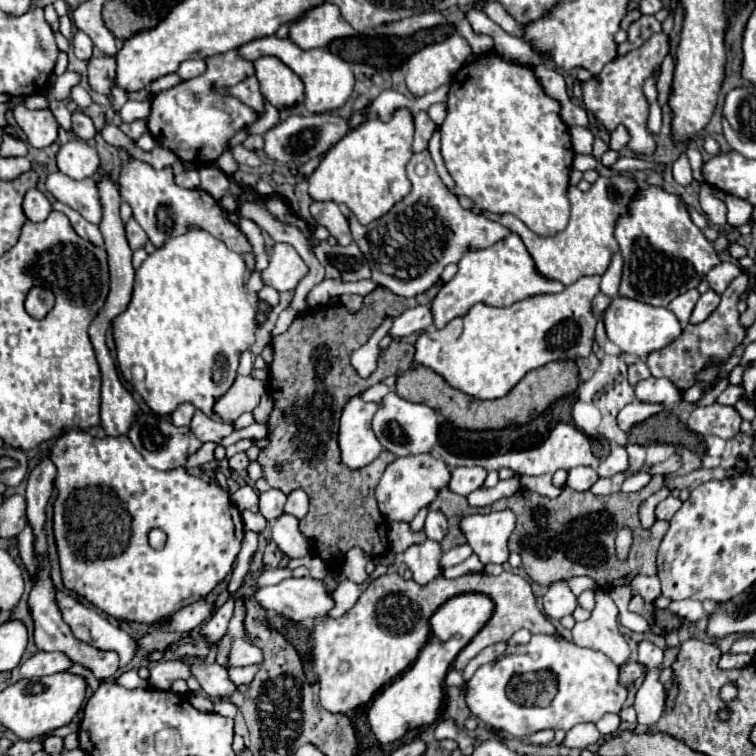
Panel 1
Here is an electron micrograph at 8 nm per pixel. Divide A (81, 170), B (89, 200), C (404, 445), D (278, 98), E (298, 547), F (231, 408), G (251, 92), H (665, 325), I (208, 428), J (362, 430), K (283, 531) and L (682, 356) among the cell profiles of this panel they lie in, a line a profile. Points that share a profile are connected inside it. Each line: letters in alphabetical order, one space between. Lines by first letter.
A
B
C
D
E K
F
G
H
I
J
L

